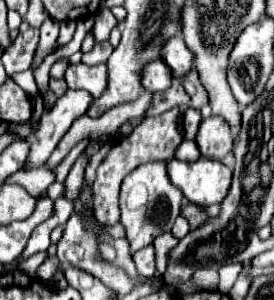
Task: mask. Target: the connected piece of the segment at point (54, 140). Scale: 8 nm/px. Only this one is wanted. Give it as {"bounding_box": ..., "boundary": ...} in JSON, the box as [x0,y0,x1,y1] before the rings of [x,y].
{"bounding_box":[24,90,92,170],"boundary":[[[68,90],[56,102],[54,110],[42,114],[42,118],[38,122],[38,128],[34,132],[36,142],[30,144],[30,154],[26,158],[24,170],[38,168],[50,158],[52,150],[56,148],[60,138],[68,132],[72,122],[76,118],[80,118],[82,114],[86,114],[90,102],[92,102],[92,96],[88,92],[84,92],[84,90]]]}

